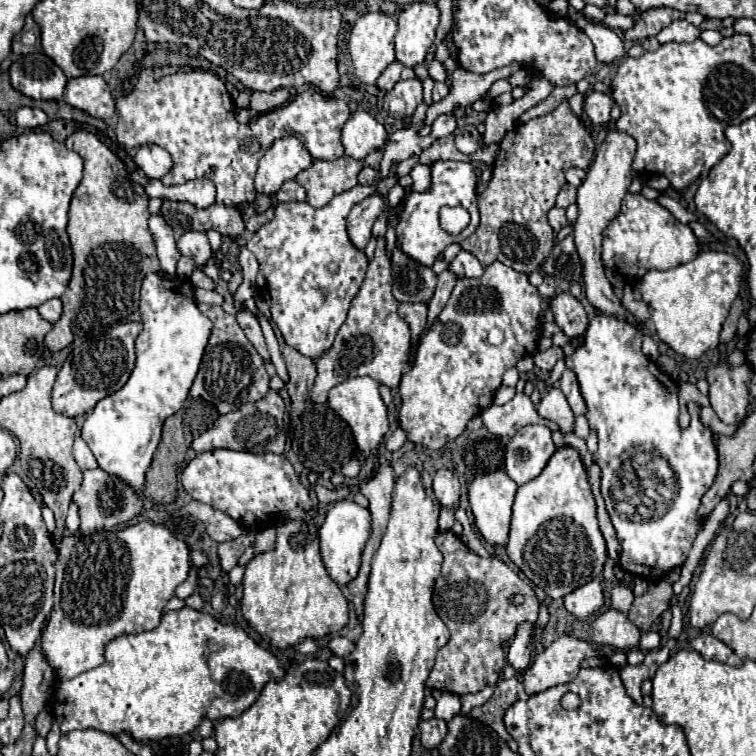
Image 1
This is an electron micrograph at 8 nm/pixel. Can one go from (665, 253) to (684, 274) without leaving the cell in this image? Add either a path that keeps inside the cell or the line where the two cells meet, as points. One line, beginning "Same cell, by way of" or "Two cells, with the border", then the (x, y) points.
Two cells, with the border (636, 285), (647, 271), (652, 271), (653, 269), (668, 271), (673, 269), (673, 267), (693, 261), (702, 248)

